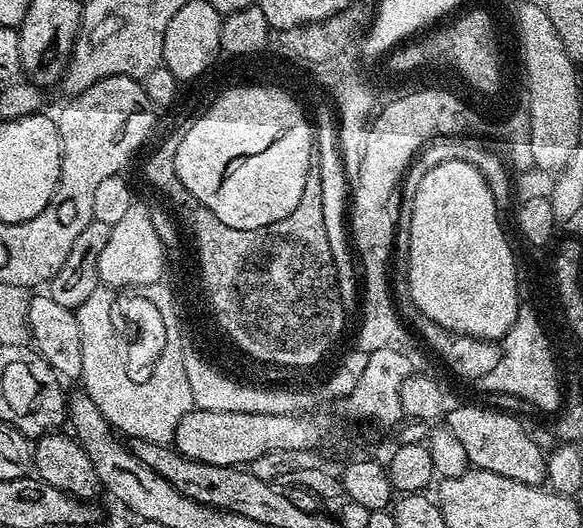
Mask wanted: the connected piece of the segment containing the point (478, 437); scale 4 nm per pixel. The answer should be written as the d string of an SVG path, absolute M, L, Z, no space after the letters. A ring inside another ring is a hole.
M476 404L453 407L446 417L446 426L462 442L466 458L472 468L490 470L490 474L502 474L502 478L514 478L514 482L543 485L548 479L546 452L531 440L531 431L524 429L512 416L495 412L492 408L479 408Z

